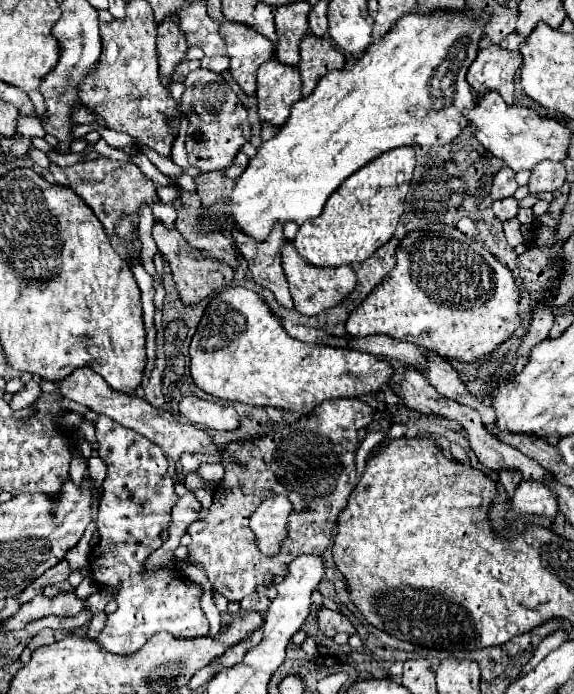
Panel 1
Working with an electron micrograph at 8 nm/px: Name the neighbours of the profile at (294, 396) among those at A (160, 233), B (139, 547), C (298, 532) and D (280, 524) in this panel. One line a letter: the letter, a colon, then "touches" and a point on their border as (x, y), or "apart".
A: touches (220, 290)
B: apart
C: touches (329, 400)
D: apart

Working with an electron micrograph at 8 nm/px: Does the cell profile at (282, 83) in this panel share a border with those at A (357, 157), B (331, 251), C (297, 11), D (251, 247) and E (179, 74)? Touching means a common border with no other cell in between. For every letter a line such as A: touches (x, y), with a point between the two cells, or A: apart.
A: touches (290, 111)
B: apart
C: touches (283, 64)
D: apart
E: apart

